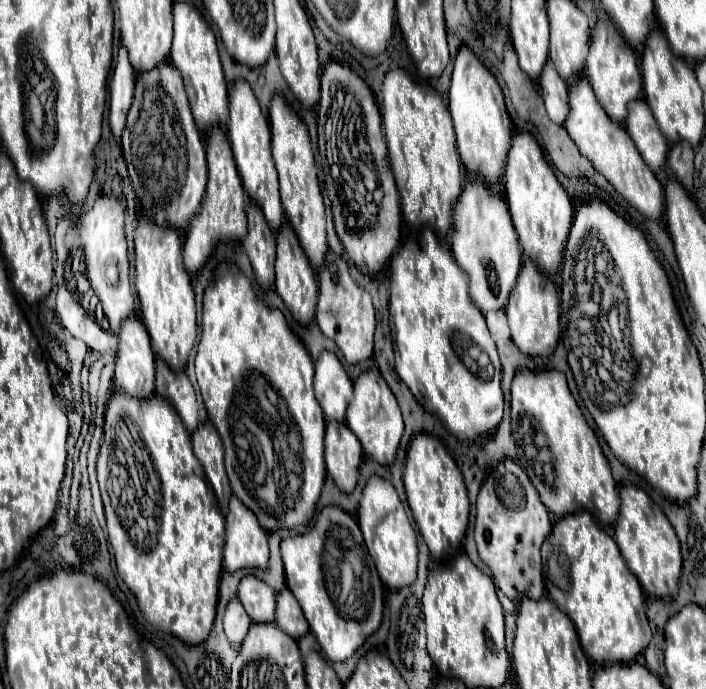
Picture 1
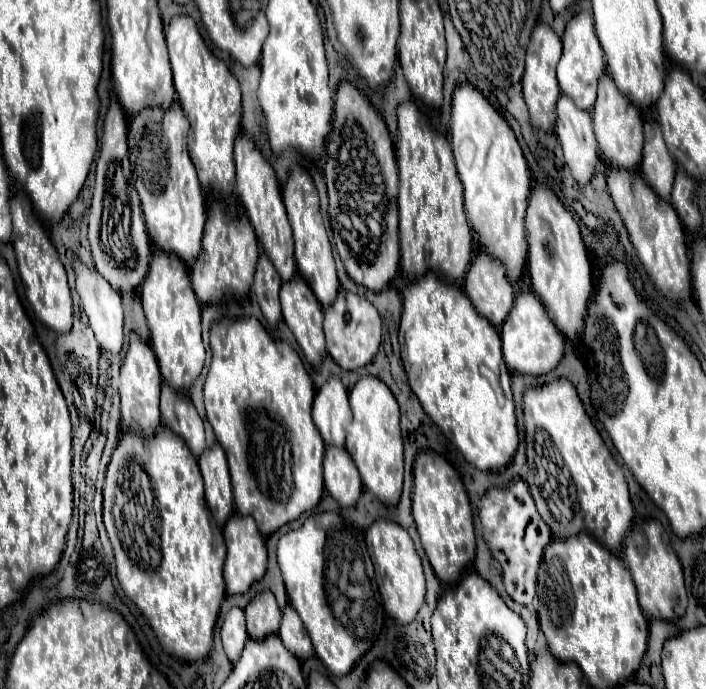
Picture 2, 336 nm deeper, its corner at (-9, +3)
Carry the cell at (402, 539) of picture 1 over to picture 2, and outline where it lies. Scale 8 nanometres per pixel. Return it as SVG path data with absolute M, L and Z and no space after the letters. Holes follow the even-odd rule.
M376 520L366 532L366 544L374 558L376 580L380 580L380 594L386 612L400 624L410 624L416 618L420 606L424 604L426 594L424 568L412 538L400 524L390 520Z

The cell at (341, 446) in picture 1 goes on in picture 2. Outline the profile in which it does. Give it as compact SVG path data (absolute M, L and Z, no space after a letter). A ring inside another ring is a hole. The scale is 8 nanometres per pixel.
M326 448L324 486L340 506L354 506L362 494L360 472L344 448Z

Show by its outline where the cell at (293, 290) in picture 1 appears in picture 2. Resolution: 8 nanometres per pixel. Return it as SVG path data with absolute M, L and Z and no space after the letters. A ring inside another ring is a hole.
M300 274L282 284L280 304L284 322L294 332L304 356L318 368L326 356L326 340L322 332L324 314L312 288L308 288L308 282Z

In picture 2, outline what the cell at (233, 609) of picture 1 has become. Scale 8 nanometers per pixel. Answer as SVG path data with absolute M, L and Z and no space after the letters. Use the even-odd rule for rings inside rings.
M236 606L226 614L226 620L222 626L222 644L224 644L224 650L232 662L236 662L240 658L240 652L242 652L248 638L250 636L246 632L244 610Z

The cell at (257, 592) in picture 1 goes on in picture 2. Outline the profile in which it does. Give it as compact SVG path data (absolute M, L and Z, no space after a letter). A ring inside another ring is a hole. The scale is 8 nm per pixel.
M262 590L260 594L256 594L256 598L246 606L244 612L250 638L264 638L278 632L280 608L276 604L276 596L270 590Z

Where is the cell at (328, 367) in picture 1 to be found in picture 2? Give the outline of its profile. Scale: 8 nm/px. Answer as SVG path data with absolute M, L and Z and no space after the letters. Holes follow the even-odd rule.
M332 376L316 392L312 418L326 444L344 446L346 428L352 420L352 408L348 408L348 390L340 382L340 378Z

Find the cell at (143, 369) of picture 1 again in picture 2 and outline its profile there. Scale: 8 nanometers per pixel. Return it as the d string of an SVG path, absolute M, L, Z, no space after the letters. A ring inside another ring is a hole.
M130 334L130 348L120 368L120 398L122 398L122 422L142 436L152 436L160 426L160 384L162 374L156 364L156 356L146 340L138 334Z

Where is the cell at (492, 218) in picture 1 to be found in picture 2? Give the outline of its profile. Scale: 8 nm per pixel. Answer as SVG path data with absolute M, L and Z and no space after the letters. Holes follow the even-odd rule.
M484 250L478 252L468 266L464 290L480 316L488 318L494 326L504 324L514 302L514 288L508 276L504 276L500 260L492 260Z

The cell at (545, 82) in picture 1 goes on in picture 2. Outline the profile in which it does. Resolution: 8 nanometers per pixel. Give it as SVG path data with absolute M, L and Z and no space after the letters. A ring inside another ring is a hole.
M560 94L554 132L564 148L564 158L572 170L572 176L580 186L588 184L600 158L596 148L596 136L592 132L590 112L576 108L570 96Z

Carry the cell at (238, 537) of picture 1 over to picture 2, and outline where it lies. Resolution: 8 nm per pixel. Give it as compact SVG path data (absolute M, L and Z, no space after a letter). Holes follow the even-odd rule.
M232 514L232 518L224 526L224 540L228 546L228 556L224 564L224 582L228 594L244 594L254 580L262 580L268 568L268 552L266 552L266 538L256 528L252 516Z

